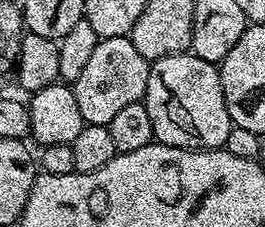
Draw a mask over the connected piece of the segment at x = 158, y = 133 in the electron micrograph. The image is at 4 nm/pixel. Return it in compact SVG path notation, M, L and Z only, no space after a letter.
M192 51L152 62L143 100L147 107L147 115L151 115L154 138L160 144L176 149L220 149L227 143L228 133L234 127L229 118L227 103L223 99L220 68L212 61L199 59Z

